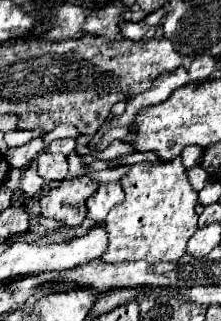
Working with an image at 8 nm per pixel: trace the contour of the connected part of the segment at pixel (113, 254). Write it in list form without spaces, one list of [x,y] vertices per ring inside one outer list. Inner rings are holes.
[[[181,159],[169,163],[137,163],[123,177],[123,203],[113,207],[105,219],[109,243],[101,259],[105,263],[123,263],[145,259],[155,263],[159,259],[177,261],[185,255],[187,239],[197,231],[197,191],[191,187]]]

